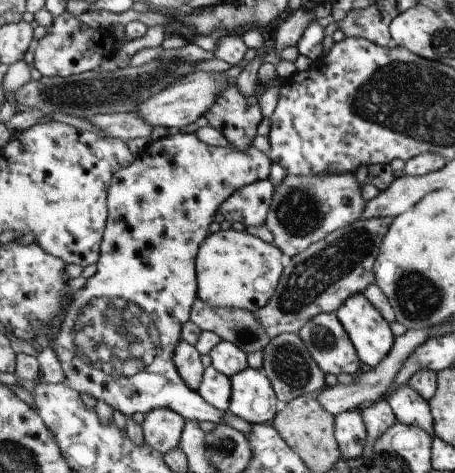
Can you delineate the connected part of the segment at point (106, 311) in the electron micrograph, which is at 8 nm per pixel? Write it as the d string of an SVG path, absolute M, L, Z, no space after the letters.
M173 131L164 138L160 138L155 142L149 142L146 149L136 155L135 162L132 165L122 168L115 174L113 183L109 189L109 221L107 222L101 245L101 258L97 263L97 271L92 277L87 279L83 288L75 292L73 298L70 299L70 307L66 311L62 327L59 329L58 335L55 335L55 338L51 341L51 347L55 351L63 369L64 382L79 394L87 393L96 399L97 402L107 403L116 412L120 412L126 417L130 417L134 413L146 415L158 408L168 408L183 415L186 421L211 421L216 426L227 424L225 423L227 412L214 407L214 405L210 405L199 392L195 392L185 382L185 379L182 379L181 372L178 371L175 361L175 352L177 351L177 345L183 340L183 325L186 325L188 320L191 320L194 304L199 297L197 255L201 249L201 245L211 234L210 225L212 225L216 213L220 213L225 201L236 194L238 190L249 186L251 183L268 180L272 163L272 159L270 159L270 156L266 152L260 151L253 145L243 150L234 146L228 146L227 148L213 146L202 141L196 132L176 133Z

